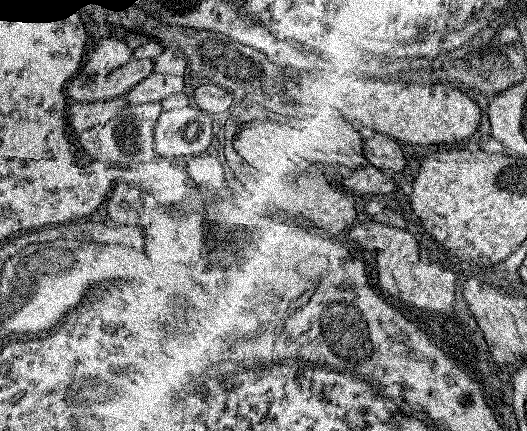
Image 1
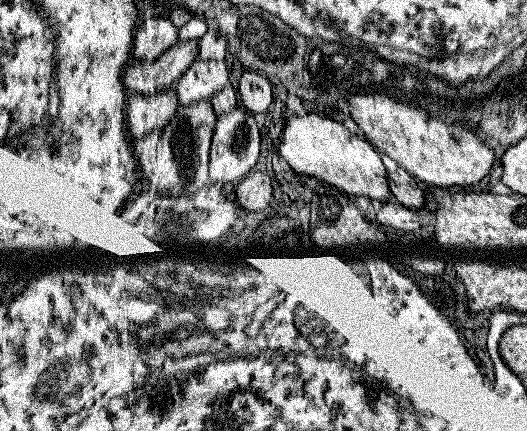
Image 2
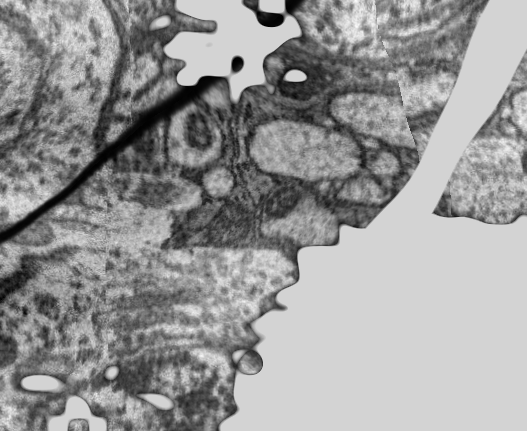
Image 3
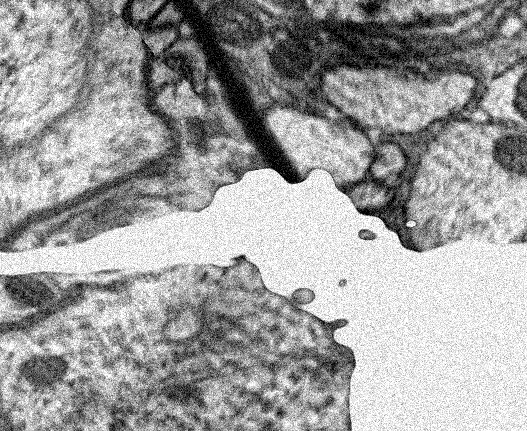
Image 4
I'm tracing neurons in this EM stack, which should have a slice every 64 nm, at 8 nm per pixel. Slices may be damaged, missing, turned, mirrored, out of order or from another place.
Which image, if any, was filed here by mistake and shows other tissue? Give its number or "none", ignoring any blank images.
none

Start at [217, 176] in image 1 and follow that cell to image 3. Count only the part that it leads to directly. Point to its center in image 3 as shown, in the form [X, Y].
[219, 181]

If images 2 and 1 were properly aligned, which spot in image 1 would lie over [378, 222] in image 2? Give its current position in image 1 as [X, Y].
[348, 187]

